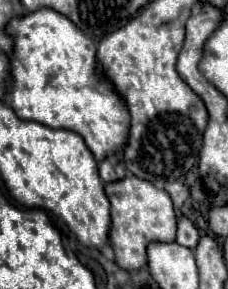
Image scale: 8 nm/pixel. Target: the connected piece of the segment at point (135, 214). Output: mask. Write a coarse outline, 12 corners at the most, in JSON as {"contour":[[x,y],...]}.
{"contour":[[139,177],[105,185],[117,265],[147,265],[149,243],[173,243],[167,191]]}

